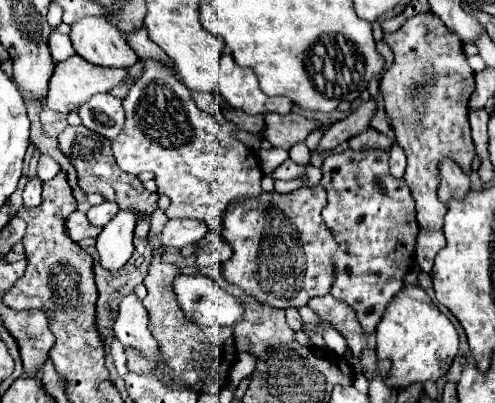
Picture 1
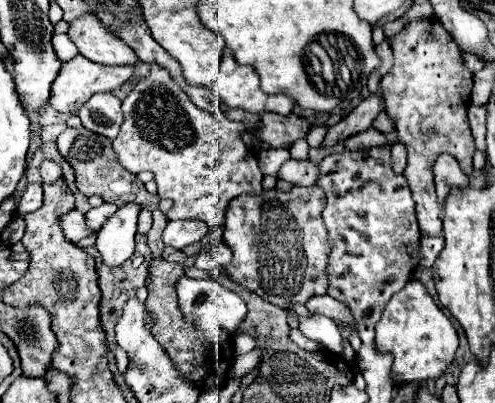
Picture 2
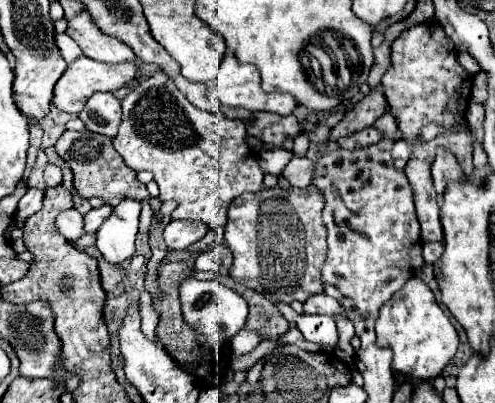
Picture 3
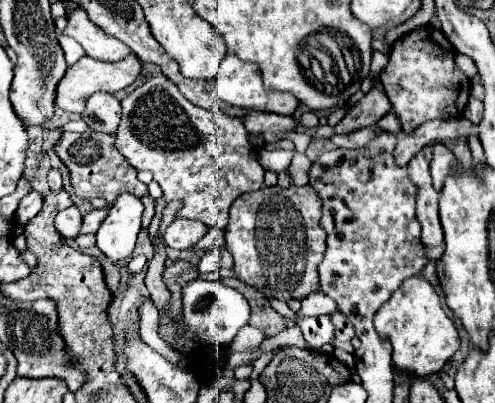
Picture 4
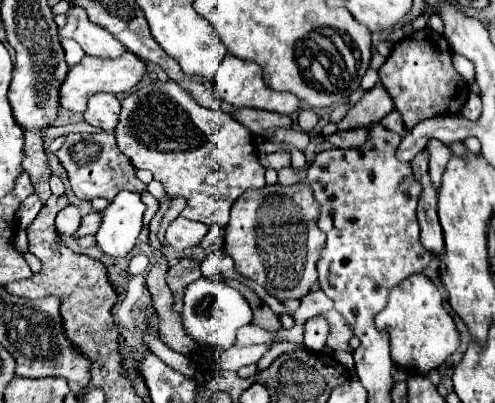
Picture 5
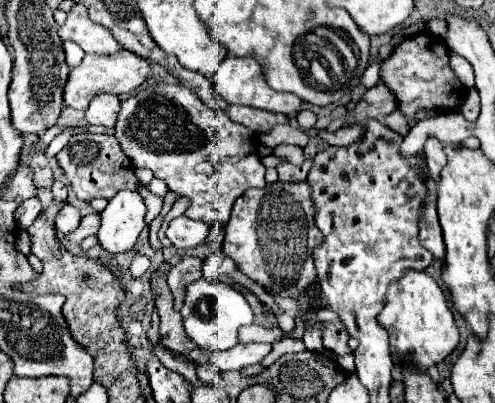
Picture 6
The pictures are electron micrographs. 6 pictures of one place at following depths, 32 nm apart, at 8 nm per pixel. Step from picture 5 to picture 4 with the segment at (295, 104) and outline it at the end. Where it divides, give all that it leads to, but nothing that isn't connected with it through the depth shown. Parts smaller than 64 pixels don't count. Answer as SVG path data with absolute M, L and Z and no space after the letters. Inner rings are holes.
M226 54L224 60L220 62L220 72L216 76L212 84L212 92L226 104L232 104L232 106L240 106L240 108L246 108L246 110L264 110L264 112L276 112L276 114L294 114L294 110L298 108L298 100L296 96L288 94L288 92L272 92L272 90L266 90L264 84L262 84L262 74L260 74L260 68L258 64L252 64L252 62L244 62L240 58L236 58L234 54Z

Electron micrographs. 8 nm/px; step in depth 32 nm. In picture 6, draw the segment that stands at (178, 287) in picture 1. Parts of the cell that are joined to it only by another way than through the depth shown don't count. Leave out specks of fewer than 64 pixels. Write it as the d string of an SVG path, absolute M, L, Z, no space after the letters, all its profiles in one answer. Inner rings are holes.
M202 278L188 286L184 308L180 310L180 314L182 314L182 322L184 322L188 338L196 346L200 346L208 352L228 350L228 348L236 346L238 344L238 328L254 322L254 312L242 292L238 292L236 288L232 288L224 282L208 284Z

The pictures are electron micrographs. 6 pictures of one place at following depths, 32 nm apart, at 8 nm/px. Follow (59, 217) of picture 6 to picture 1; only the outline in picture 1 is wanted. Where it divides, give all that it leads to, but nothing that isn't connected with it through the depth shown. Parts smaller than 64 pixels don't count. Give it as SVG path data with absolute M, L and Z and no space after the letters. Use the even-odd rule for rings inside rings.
M72 212L68 218L66 218L66 234L74 240L74 242L80 242L82 238L96 238L100 234L100 228L92 228L88 224L88 218L86 214L82 212Z

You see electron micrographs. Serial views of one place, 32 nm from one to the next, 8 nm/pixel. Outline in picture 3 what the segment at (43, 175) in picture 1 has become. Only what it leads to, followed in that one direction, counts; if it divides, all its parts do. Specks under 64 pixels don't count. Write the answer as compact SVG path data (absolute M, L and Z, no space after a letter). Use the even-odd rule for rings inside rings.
M48 164L46 172L44 172L44 178L46 178L48 186L60 186L62 184L62 170L58 166Z

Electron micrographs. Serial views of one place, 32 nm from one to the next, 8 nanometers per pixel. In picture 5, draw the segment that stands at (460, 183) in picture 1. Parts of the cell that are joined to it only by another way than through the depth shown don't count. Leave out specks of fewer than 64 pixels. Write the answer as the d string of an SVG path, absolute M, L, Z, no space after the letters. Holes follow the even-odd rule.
M428 140L426 144L426 152L430 154L430 162L428 162L428 168L430 168L430 178L434 182L434 186L438 188L440 186L440 180L442 180L442 172L450 160L450 150L440 142L440 140Z

